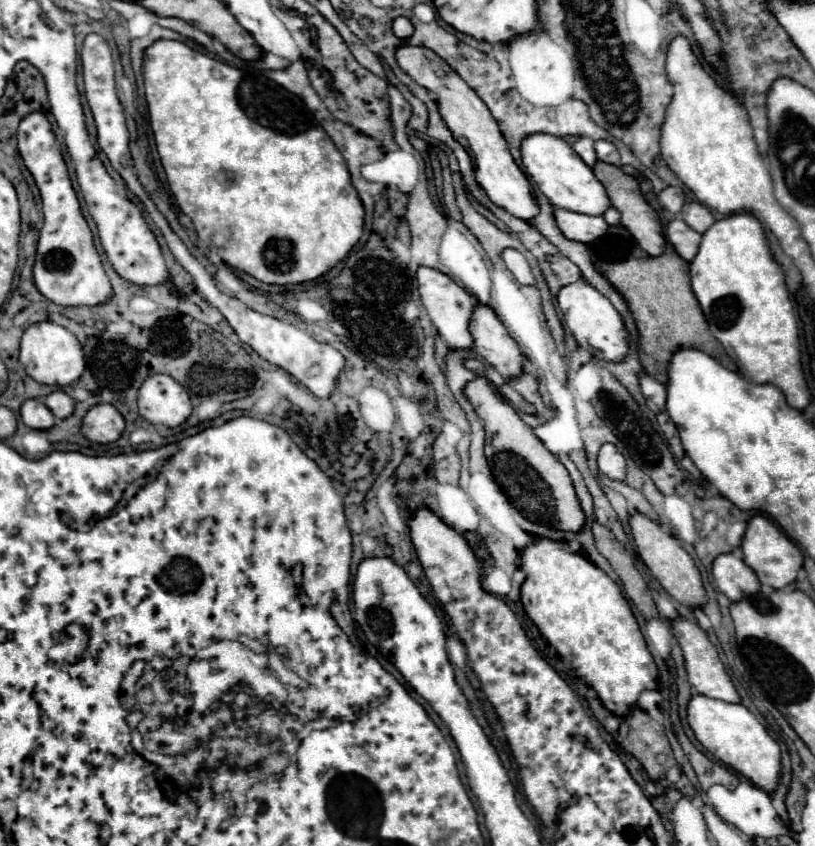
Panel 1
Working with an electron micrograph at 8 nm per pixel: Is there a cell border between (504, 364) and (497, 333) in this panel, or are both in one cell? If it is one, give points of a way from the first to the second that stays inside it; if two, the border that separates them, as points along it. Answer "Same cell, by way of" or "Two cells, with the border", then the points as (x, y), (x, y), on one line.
Same cell, by way of (501, 349)

